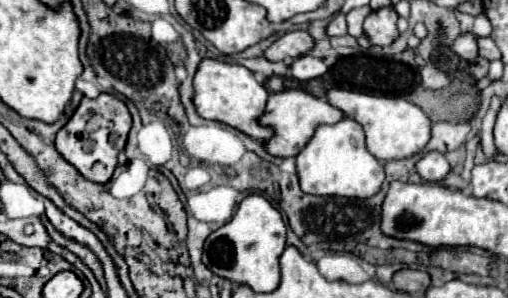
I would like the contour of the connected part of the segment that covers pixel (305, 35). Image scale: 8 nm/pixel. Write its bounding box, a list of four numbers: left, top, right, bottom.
[263,30,313,62]

